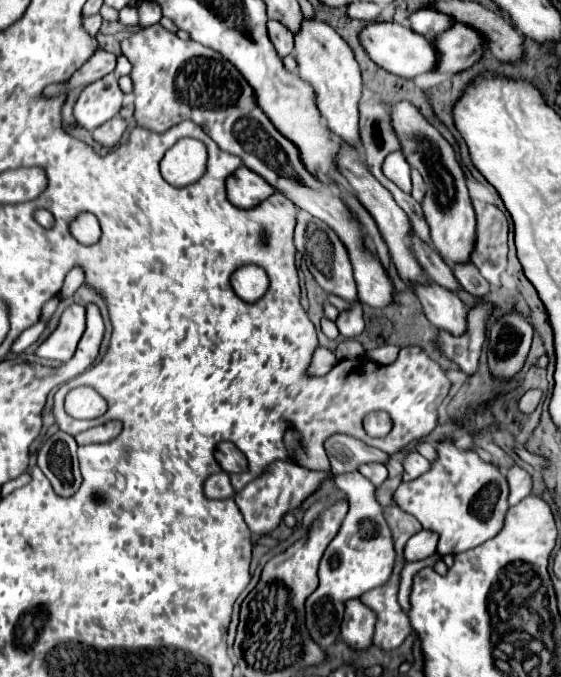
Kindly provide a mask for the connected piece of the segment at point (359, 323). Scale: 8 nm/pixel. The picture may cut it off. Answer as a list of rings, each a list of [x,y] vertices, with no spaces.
[[[352,302],[352,306],[348,310],[340,312],[338,318],[336,318],[336,326],[338,326],[338,330],[344,338],[354,338],[354,336],[363,332],[365,321],[362,318],[362,304]]]

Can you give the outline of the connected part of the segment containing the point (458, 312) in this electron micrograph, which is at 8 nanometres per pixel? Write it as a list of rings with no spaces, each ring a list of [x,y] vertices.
[[[430,284],[430,288],[418,288],[416,296],[424,306],[426,318],[438,330],[446,330],[452,336],[462,336],[462,332],[466,332],[466,306],[454,292]]]

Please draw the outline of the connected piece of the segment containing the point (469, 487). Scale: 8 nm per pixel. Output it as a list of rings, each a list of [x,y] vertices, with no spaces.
[[[450,440],[440,442],[436,448],[438,460],[432,462],[432,468],[412,482],[402,482],[392,498],[396,506],[416,516],[424,530],[438,534],[438,552],[442,556],[460,554],[498,534],[508,510],[508,484],[498,468],[480,460],[476,452],[460,452]]]

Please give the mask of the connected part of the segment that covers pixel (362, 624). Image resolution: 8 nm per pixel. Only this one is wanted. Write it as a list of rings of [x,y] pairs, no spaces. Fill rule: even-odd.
[[[350,600],[346,602],[340,636],[352,650],[368,650],[372,646],[374,624],[374,612],[370,612],[360,600]]]

